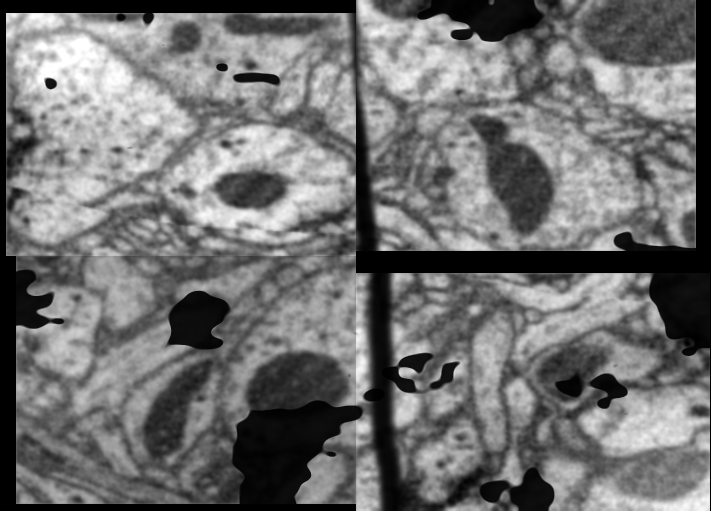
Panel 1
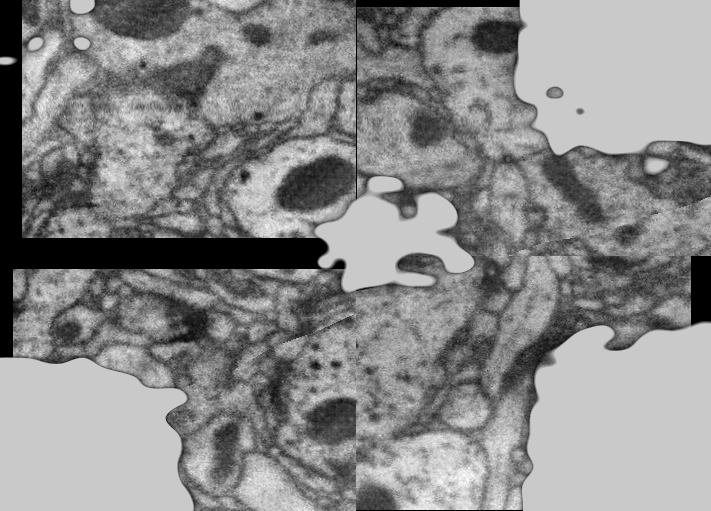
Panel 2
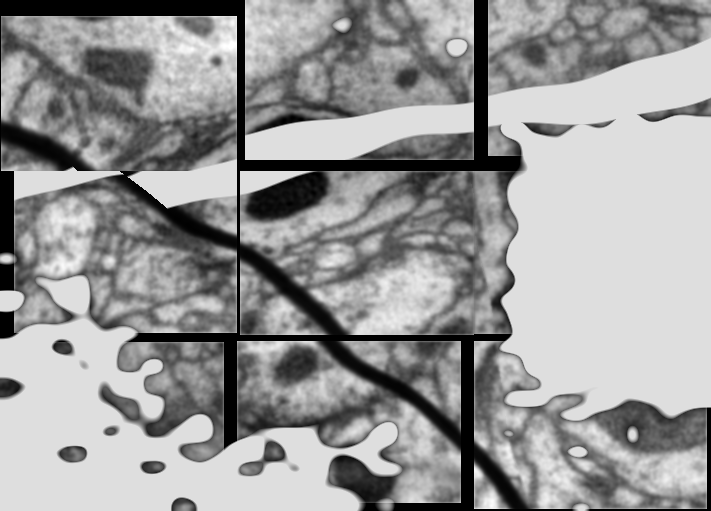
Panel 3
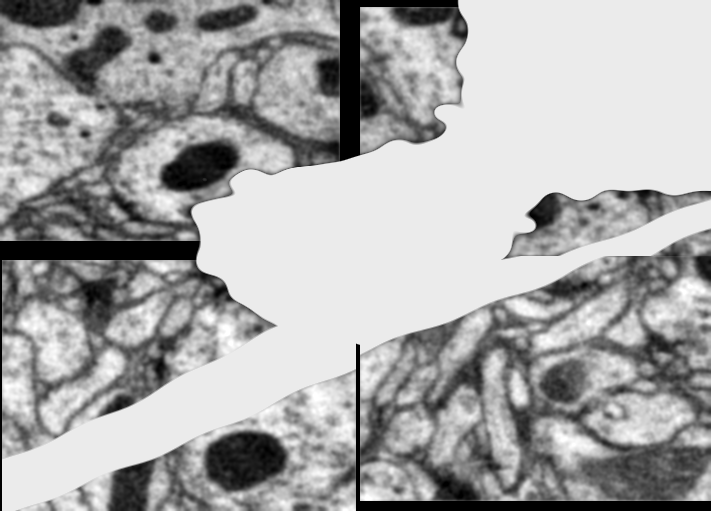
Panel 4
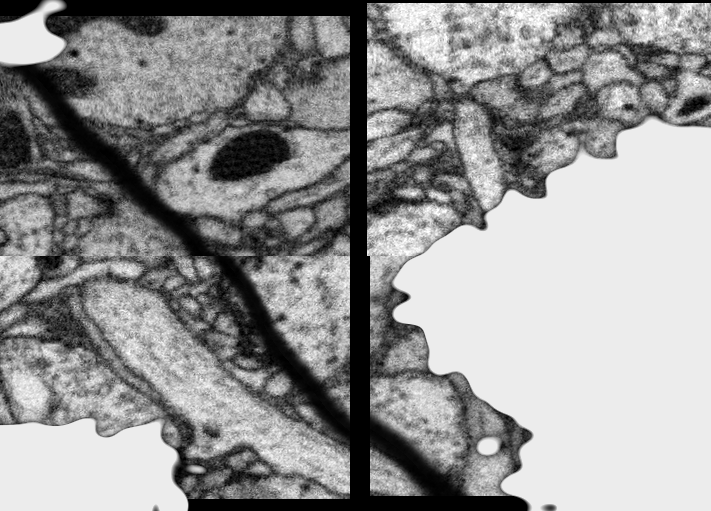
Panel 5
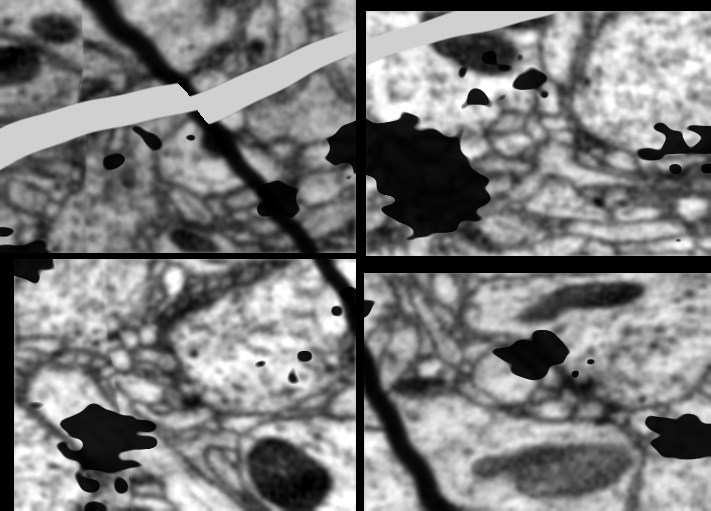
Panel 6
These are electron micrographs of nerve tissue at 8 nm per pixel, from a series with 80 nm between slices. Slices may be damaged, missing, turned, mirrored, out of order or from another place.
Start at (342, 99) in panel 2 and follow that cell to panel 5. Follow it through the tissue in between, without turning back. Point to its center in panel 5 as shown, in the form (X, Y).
(265, 104)

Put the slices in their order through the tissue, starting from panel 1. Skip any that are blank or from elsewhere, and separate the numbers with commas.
1, 4, 2, 3, 5, 6

